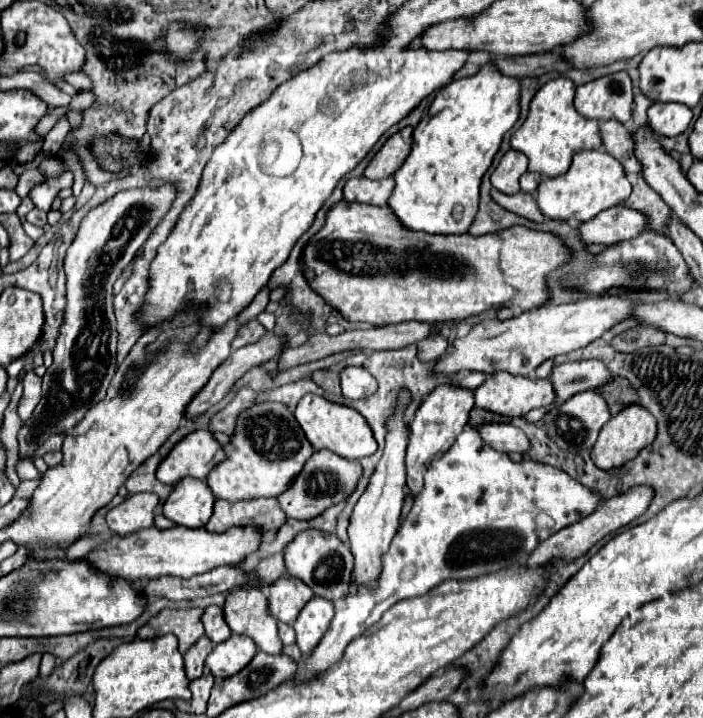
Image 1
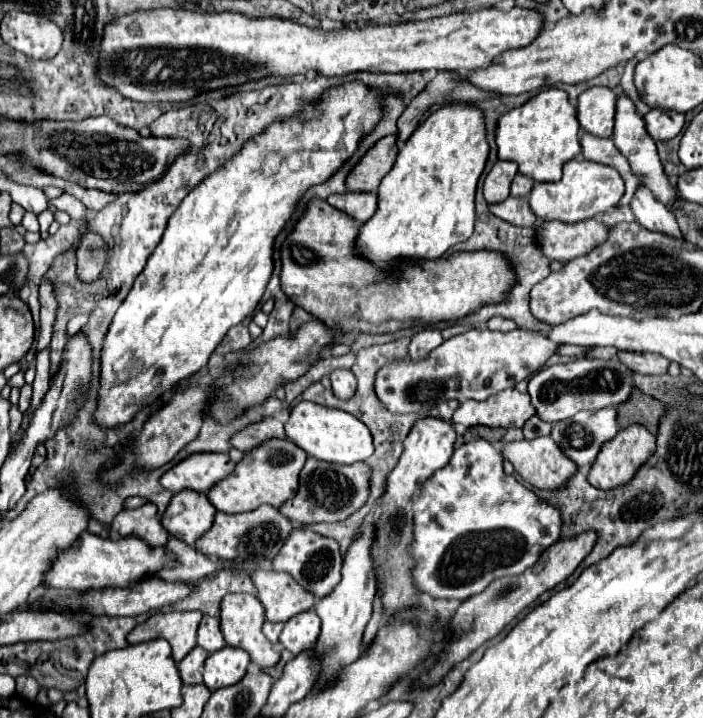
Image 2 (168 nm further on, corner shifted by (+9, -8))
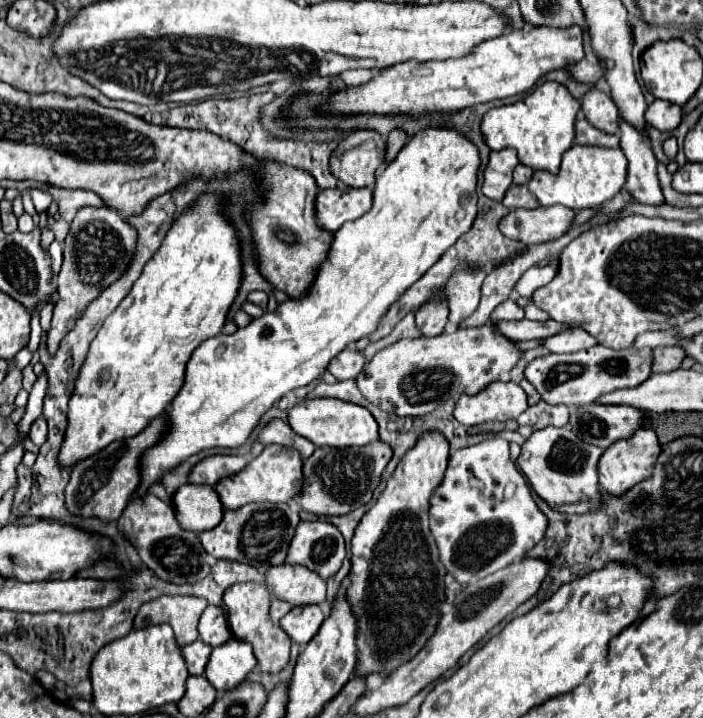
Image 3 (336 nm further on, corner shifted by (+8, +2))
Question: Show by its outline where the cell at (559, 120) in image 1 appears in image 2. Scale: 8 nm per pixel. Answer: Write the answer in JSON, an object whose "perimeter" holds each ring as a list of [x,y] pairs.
{"perimeter":[[[550,88],[500,118],[496,130],[498,158],[514,160],[518,164],[518,172],[534,178],[536,182],[556,182],[562,178],[562,166],[568,160],[578,158],[582,152],[578,132],[580,124],[576,108],[570,104],[568,94],[564,90]]]}

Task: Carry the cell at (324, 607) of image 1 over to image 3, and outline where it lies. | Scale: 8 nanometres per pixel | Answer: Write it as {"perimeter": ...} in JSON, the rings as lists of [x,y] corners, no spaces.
{"perimeter":[[[307,604],[307,606],[291,608],[281,618],[279,624],[289,634],[291,640],[305,646],[317,634],[317,628],[321,626],[321,622],[323,622],[321,608],[317,604]]]}

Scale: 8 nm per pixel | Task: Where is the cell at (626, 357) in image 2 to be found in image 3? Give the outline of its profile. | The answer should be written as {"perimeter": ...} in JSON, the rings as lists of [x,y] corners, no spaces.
{"perimeter":[[[679,346],[671,348],[655,348],[655,362],[653,362],[653,372],[673,372],[681,368],[681,362],[685,358],[685,350]]]}

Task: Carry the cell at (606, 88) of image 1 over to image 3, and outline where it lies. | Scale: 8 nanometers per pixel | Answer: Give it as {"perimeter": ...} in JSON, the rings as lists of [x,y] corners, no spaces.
{"perimeter":[[[591,88],[583,96],[581,110],[595,128],[607,134],[615,134],[619,130],[619,110],[607,92],[599,88]]]}

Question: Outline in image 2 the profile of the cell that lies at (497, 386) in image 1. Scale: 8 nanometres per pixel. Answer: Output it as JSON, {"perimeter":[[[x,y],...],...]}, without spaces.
{"perimeter":[[[516,388],[494,394],[492,398],[478,402],[468,400],[458,406],[452,420],[456,424],[468,426],[502,426],[502,428],[522,428],[528,418],[534,416],[534,406],[530,404],[528,394],[518,392]]]}

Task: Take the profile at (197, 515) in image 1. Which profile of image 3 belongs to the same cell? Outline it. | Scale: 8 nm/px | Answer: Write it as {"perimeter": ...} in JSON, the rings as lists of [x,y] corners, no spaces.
{"perimeter":[[[185,484],[173,494],[177,522],[185,530],[203,532],[223,520],[223,504],[213,486]]]}

